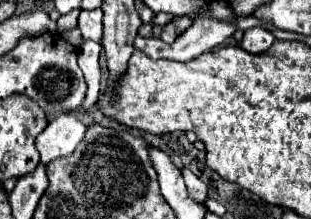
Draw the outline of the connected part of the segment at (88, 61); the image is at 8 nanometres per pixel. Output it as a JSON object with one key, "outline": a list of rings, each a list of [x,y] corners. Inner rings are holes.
{"outline":[[[84,41],[78,49],[78,67],[82,69],[84,73],[84,79],[86,79],[86,99],[82,103],[84,109],[90,109],[96,99],[98,99],[98,93],[100,93],[100,67],[98,67],[98,55],[100,55],[100,49],[102,45],[96,43],[96,41]]]}

